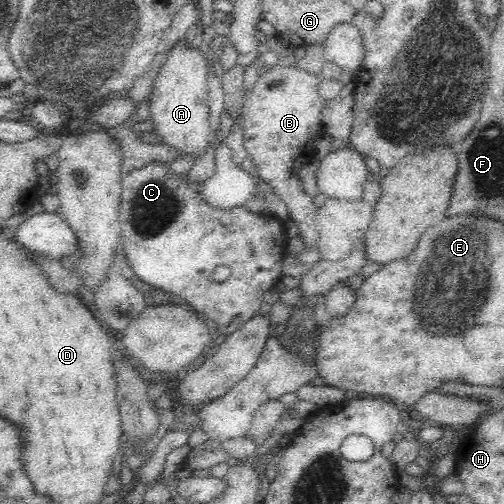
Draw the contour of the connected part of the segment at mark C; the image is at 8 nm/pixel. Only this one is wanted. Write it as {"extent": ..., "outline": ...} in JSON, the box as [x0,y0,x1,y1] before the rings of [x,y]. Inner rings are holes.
{"extent":[119,162,283,336],"outline":[[[151,162],[126,172],[121,178],[119,220],[124,264],[128,264],[142,283],[158,291],[180,296],[194,310],[204,312],[210,320],[216,322],[218,334],[229,336],[255,315],[266,291],[273,289],[283,275],[282,250],[278,250],[280,242],[277,238],[280,225],[250,212],[247,206],[223,210],[205,204],[196,193],[200,183],[184,183],[184,175],[170,173],[167,165]],[[221,264],[230,267],[232,274],[224,282],[215,282],[213,271]]]}

